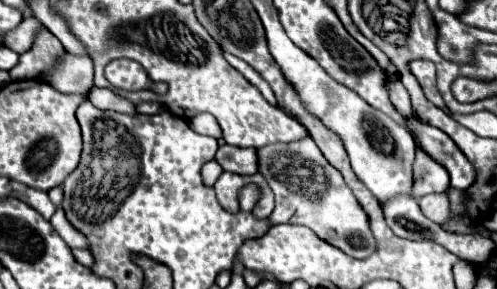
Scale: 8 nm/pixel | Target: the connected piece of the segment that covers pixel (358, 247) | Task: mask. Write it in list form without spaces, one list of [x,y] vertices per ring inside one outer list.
[[[310,138],[258,148],[258,162],[258,170],[266,176],[276,196],[276,208],[270,214],[270,224],[302,224],[354,258],[368,258],[372,254],[376,242],[370,234],[366,212],[356,198],[352,198],[352,190],[346,188],[342,174],[328,164],[318,146],[310,146]]]

